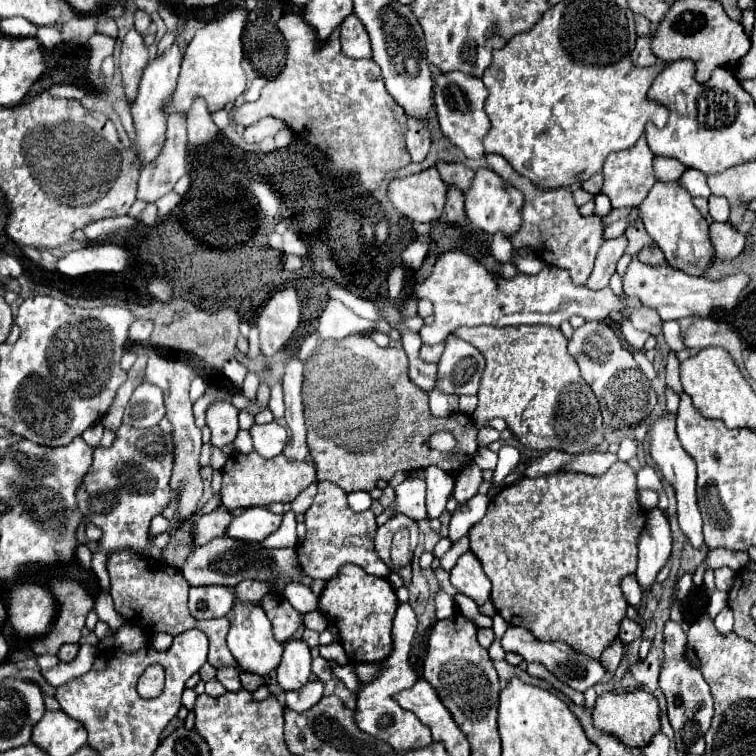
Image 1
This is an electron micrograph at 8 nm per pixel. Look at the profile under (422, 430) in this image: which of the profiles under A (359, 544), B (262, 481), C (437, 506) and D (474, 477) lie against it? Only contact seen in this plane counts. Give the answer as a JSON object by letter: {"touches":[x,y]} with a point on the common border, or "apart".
{"A":{"touches":[333,483]},"B":{"touches":[316,469]},"C":{"touches":[441,469]},"D":{"touches":[463,468]}}

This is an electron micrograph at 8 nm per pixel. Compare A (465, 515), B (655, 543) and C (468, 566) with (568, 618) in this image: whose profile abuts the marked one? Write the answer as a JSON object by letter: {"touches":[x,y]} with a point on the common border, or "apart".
{"A":{"touches":[481,518]},"B":{"touches":[637,542]},"C":{"touches":[484,572]}}

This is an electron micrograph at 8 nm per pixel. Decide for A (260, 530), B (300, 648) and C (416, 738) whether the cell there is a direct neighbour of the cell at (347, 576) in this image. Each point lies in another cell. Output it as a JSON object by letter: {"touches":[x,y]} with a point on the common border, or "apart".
{"A":"apart","B":"apart","C":{"touches":[391,634]}}

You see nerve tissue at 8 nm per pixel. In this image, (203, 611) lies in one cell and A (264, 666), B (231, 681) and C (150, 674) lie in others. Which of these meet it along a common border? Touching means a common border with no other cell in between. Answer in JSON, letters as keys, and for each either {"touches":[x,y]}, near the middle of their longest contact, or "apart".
{"A":{"touches":[231,608]},"B":"apart","C":"apart"}

